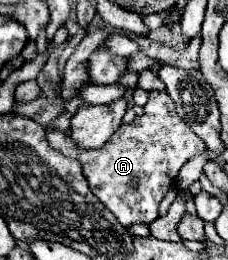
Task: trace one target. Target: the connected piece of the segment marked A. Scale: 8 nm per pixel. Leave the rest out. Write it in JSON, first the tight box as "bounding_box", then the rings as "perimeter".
{"bounding_box":[47,90,207,226],"perimeter":[[[165,90],[149,92],[149,102],[143,106],[143,110],[143,116],[137,116],[131,124],[121,124],[107,144],[95,152],[79,152],[67,134],[57,130],[47,132],[51,148],[81,162],[91,192],[115,214],[123,226],[151,224],[159,216],[159,202],[175,186],[181,166],[207,150],[203,140],[199,140],[199,136],[195,136],[179,118],[175,104]]]}

